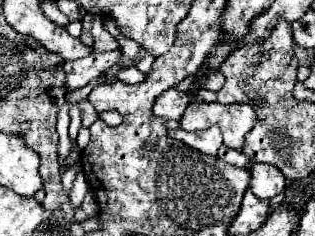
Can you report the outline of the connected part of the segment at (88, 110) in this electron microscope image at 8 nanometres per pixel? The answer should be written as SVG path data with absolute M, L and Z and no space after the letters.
M87 99L79 101L79 107L81 107L81 121L83 121L83 127L89 127L89 125L97 119L97 113L95 113L93 105L91 105Z

